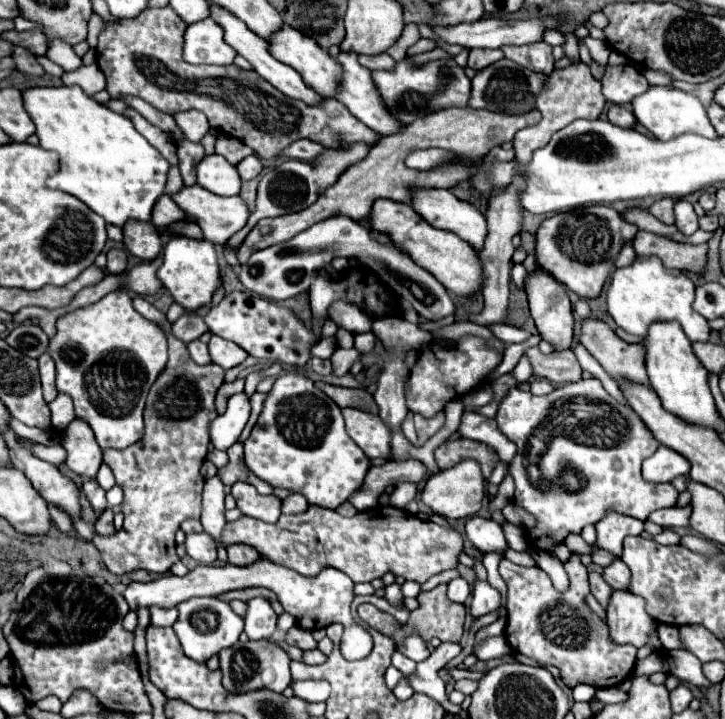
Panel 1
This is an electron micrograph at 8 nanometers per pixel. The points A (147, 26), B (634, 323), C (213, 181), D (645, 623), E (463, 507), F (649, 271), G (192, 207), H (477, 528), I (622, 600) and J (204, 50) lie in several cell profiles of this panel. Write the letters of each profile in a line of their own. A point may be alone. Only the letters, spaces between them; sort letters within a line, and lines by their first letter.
A
B F
C
D I
E
G
H
J

